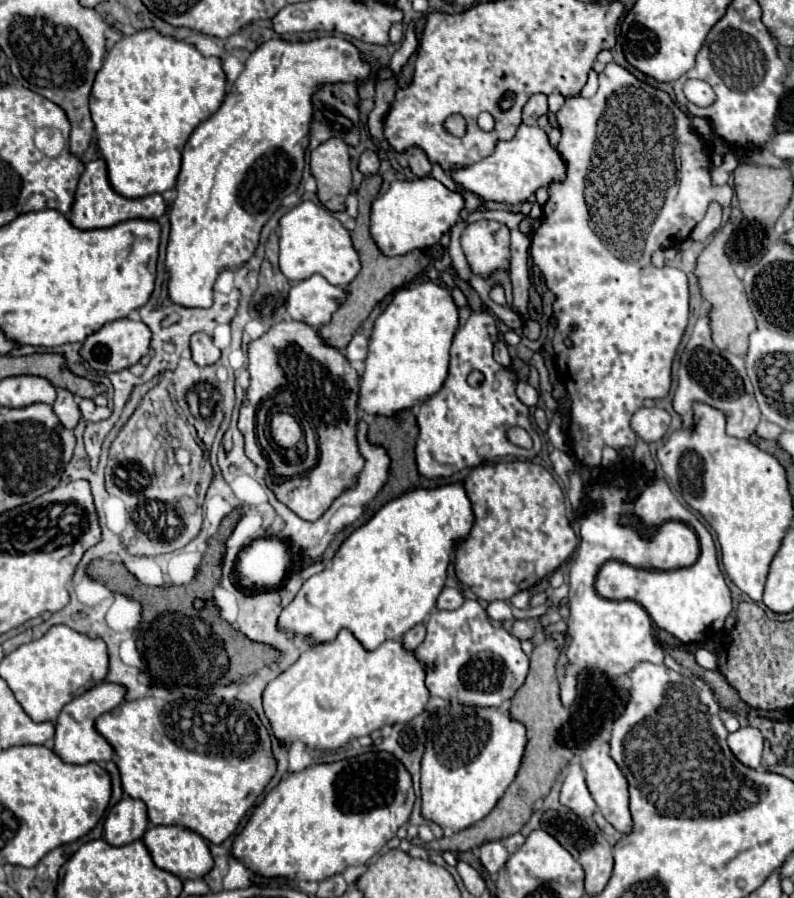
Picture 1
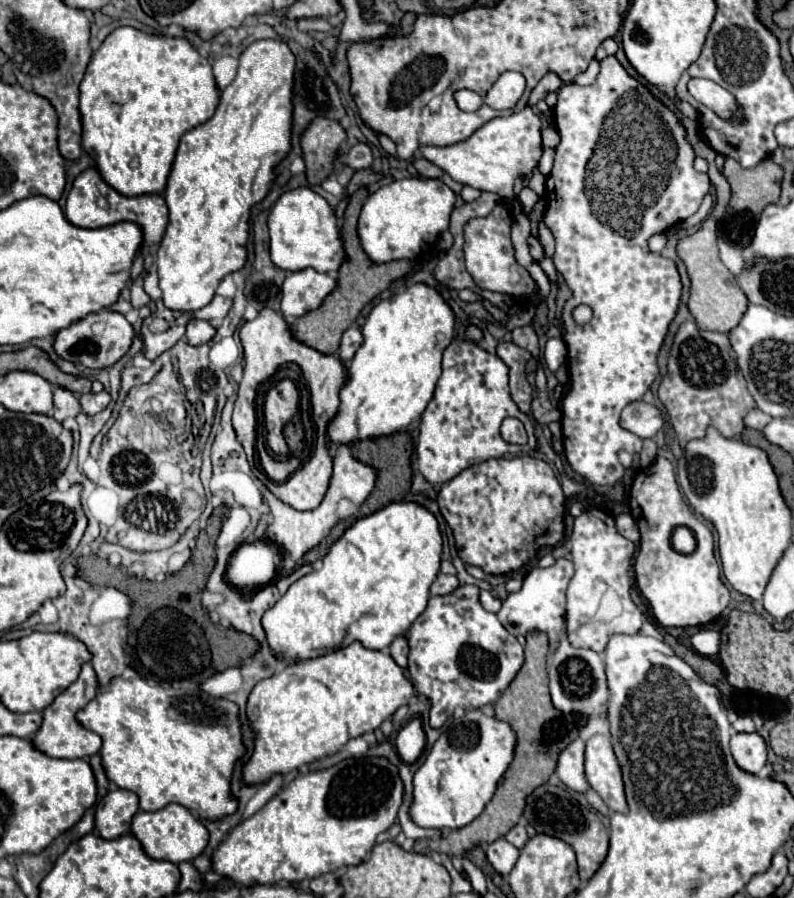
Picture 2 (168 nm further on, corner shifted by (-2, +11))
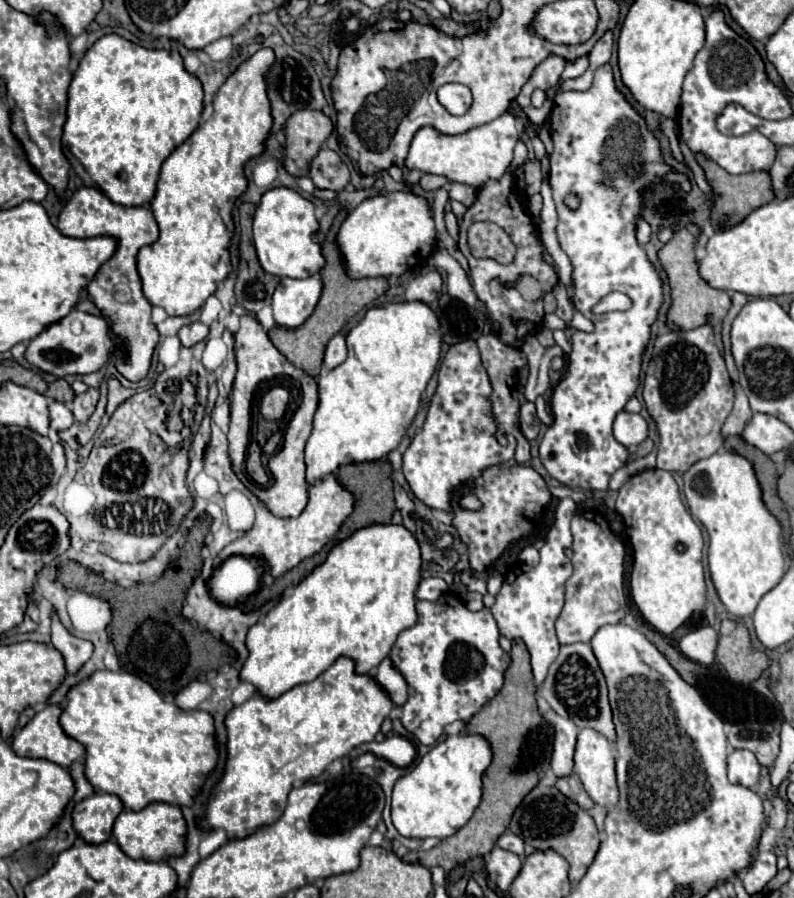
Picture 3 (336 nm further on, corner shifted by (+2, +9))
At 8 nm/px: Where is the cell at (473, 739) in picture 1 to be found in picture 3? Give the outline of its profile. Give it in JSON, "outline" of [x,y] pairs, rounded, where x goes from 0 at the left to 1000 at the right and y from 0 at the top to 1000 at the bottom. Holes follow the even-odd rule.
{"outline":[[[564,820],[509,862],[494,880],[494,918],[509,933],[564,933],[597,906],[607,886],[607,862],[620,849],[620,835],[610,820]]]}

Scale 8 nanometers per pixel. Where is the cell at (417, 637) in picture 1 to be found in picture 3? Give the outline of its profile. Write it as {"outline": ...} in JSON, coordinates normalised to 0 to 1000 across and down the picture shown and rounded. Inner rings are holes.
{"outline":[[[489,733],[481,735],[479,742],[474,744],[471,757],[489,773],[489,777],[499,786],[506,786],[511,782],[511,777],[514,777],[514,773],[511,773],[511,759],[509,759],[506,751],[494,742],[494,737]]]}

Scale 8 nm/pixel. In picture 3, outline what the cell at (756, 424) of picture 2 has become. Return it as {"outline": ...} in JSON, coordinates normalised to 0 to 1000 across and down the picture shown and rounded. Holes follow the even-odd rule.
{"outline":[[[927,428],[927,445],[924,445],[924,454],[922,454],[919,463],[914,465],[914,470],[912,470],[912,474],[909,474],[909,483],[912,483],[912,486],[932,483],[945,465],[947,465],[947,457],[945,457],[945,452],[942,452],[942,443],[940,443],[937,434]]]}

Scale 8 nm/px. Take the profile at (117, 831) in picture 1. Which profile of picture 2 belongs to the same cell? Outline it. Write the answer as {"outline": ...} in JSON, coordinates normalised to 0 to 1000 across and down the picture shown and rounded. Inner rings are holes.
{"outline":[[[164,880],[136,882],[121,895],[121,924],[128,933],[144,935],[154,929],[164,929],[166,911],[174,904],[174,886]]]}

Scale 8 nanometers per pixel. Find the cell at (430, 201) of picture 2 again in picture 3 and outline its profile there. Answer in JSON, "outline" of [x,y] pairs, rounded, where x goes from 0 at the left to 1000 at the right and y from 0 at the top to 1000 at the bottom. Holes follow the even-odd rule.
{"outline":[[[514,212],[476,216],[461,220],[436,241],[423,269],[441,310],[504,307],[529,290],[537,290],[549,276],[547,243],[537,223]]]}

